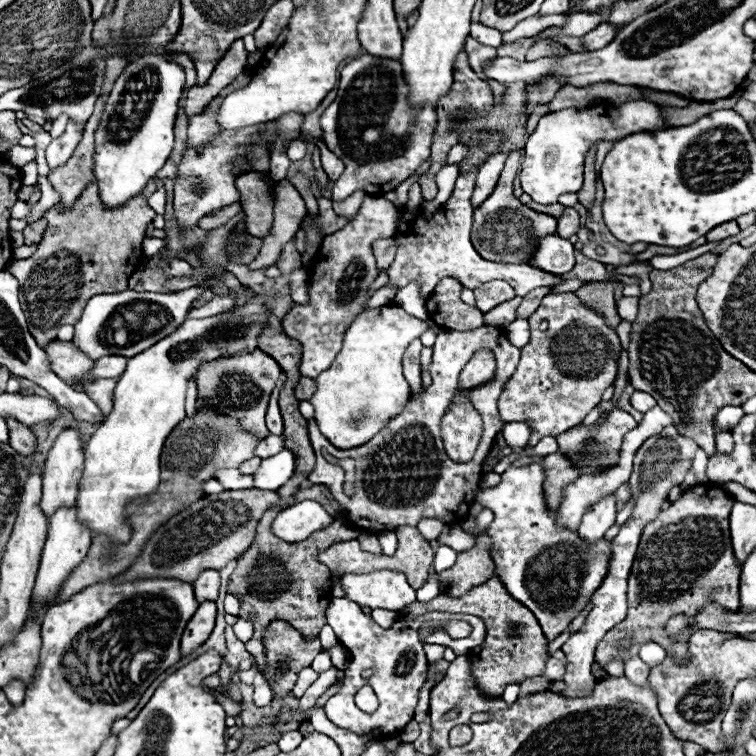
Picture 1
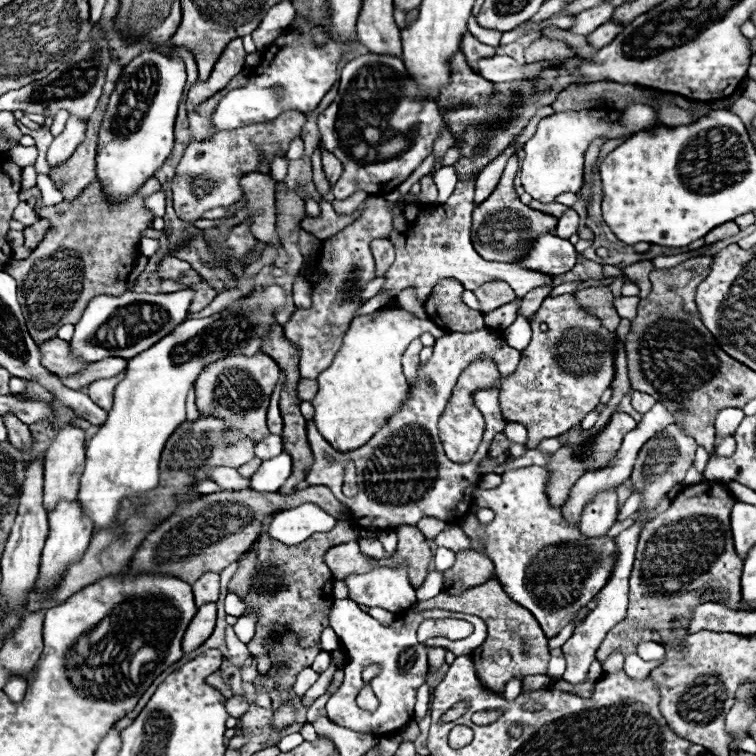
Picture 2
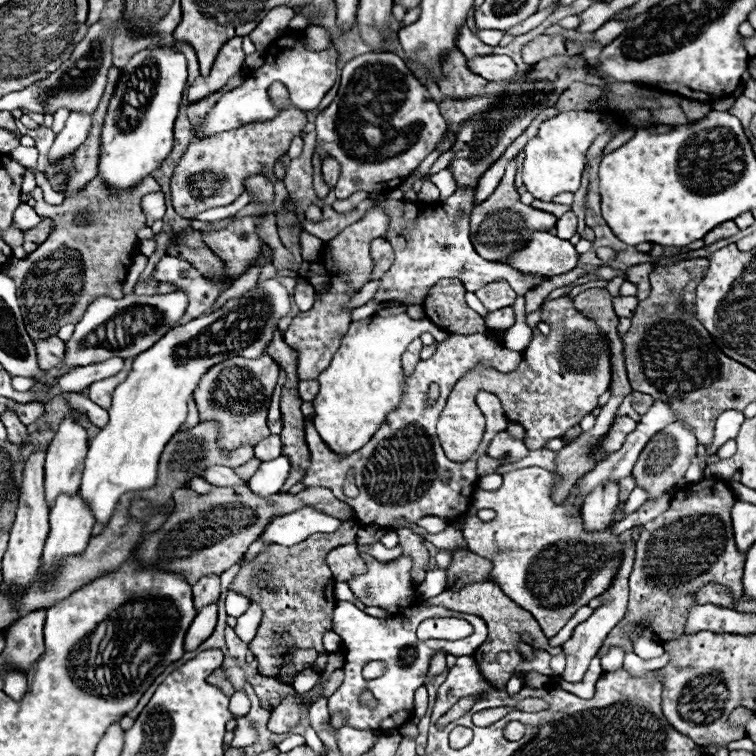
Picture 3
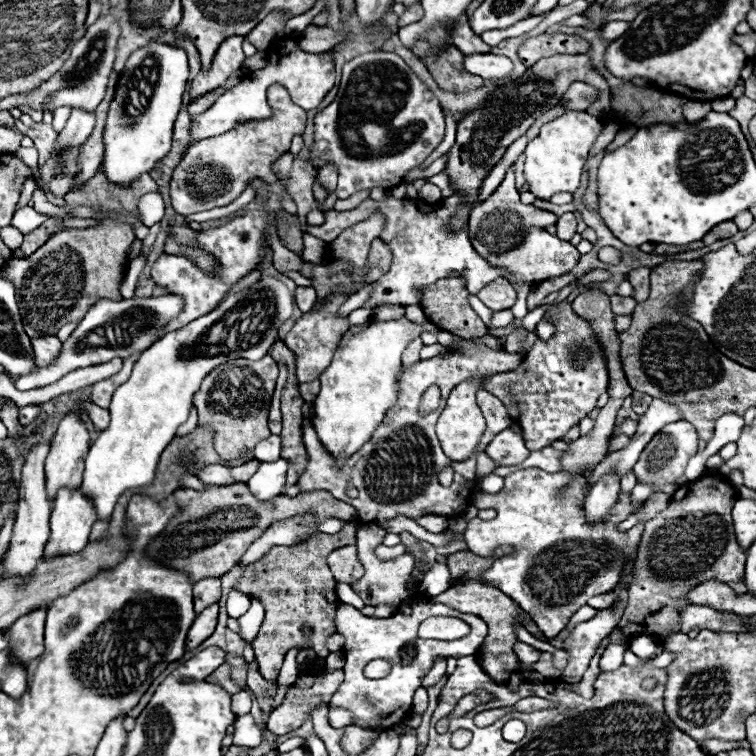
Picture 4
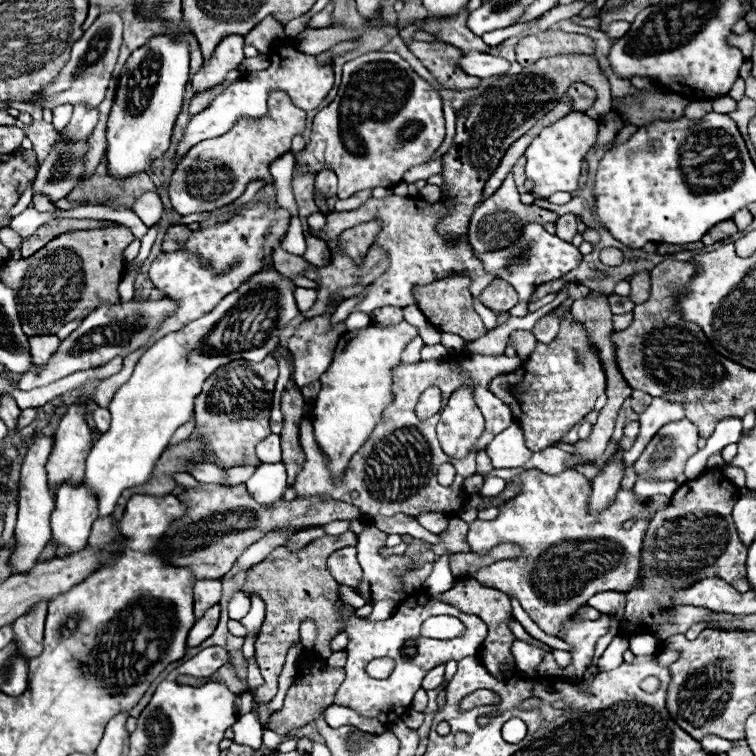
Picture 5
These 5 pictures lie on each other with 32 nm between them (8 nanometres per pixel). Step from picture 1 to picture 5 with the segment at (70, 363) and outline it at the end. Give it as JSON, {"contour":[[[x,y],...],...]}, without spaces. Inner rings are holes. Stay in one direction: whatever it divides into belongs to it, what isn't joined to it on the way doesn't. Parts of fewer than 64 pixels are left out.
{"contour":[[[28,336],[30,356],[34,364],[46,364],[48,358],[56,352],[60,340],[58,336]]]}

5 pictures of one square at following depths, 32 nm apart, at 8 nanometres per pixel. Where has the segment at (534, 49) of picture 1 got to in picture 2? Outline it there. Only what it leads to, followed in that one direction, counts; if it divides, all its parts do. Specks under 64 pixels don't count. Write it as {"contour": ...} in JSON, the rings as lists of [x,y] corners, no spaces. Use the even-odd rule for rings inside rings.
{"contour":[[[540,36],[538,40],[534,40],[528,48],[525,49],[524,58],[526,63],[532,63],[544,59],[552,59],[556,57],[566,58],[576,55],[576,51],[562,40],[554,40],[548,36]]]}

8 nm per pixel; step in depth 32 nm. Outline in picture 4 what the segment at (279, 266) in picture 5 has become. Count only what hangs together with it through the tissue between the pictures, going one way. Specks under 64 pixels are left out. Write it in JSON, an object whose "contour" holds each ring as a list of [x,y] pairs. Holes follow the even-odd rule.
{"contour":[[[268,226],[268,230],[264,234],[272,236],[272,264],[274,264],[274,268],[278,272],[300,272],[304,266],[304,260],[282,246],[282,242],[274,236],[272,226]]]}

